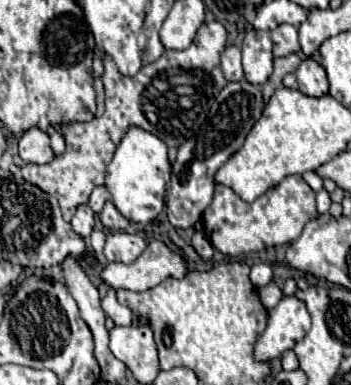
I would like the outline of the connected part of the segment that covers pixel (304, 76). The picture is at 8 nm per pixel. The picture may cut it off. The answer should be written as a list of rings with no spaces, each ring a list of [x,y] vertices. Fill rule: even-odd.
[[[304,59],[296,71],[298,89],[304,95],[310,97],[322,97],[328,93],[328,79],[326,71],[322,71],[322,65],[318,65],[314,59]]]

